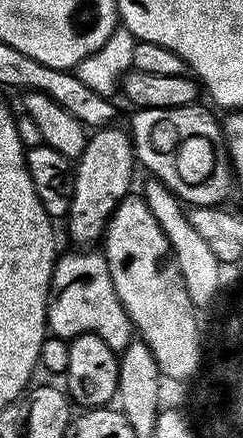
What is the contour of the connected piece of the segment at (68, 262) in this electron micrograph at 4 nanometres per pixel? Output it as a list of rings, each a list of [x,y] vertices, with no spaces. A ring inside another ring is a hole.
[[[97,249],[73,250],[77,251],[69,251],[66,255],[64,252],[53,265],[49,296],[45,302],[48,330],[66,341],[77,335],[98,335],[114,353],[120,353],[134,338],[135,328],[115,293],[104,254]]]

